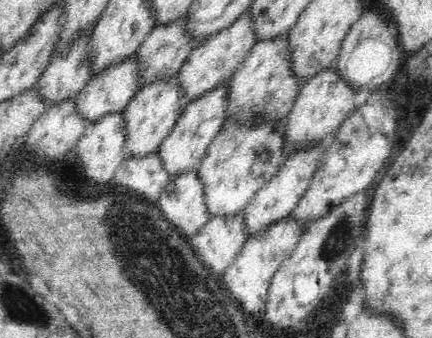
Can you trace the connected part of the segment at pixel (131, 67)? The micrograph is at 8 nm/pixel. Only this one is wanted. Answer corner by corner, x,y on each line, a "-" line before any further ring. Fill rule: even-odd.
135,53
123,59
121,63
111,63
109,67
105,67
103,71
99,71
97,75
92,75
87,85
76,97
76,108
79,115
85,119
87,123
93,123
93,121
101,119
101,117
107,115
107,113
123,112
138,90
139,77
140,65
136,60

